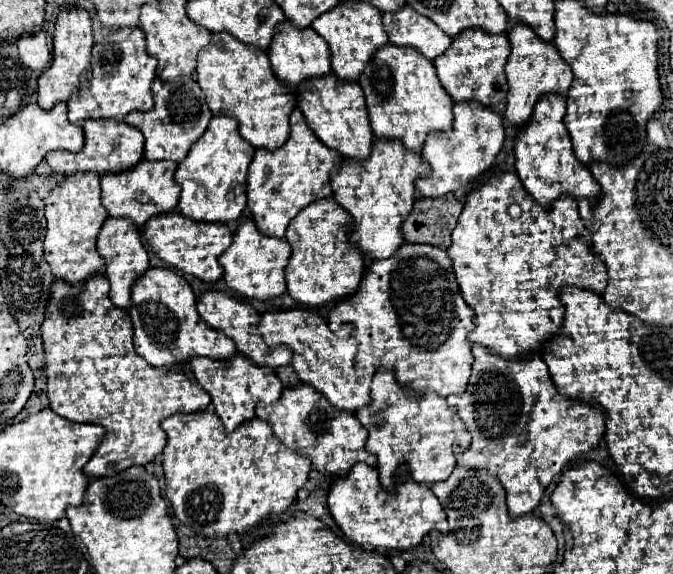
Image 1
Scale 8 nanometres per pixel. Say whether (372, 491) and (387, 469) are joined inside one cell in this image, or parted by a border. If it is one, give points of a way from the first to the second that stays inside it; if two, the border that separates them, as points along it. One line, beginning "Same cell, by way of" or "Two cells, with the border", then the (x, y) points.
Two cells, with the border (375, 467), (380, 484), (390, 492), (396, 487), (398, 481), (396, 474), (398, 474), (398, 470), (402, 466), (406, 467), (412, 480), (431, 486)

